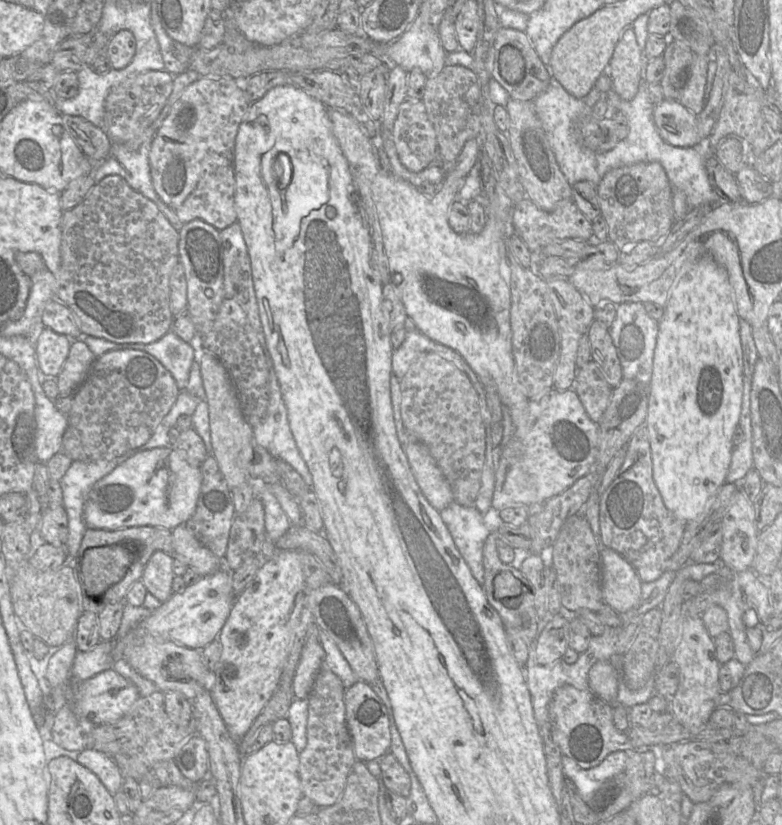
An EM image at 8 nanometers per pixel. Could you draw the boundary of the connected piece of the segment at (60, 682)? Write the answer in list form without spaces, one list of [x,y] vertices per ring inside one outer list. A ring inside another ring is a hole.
[[[75,636],[59,647],[48,659],[46,680],[50,687],[52,709],[56,715],[58,710],[67,705],[79,718],[89,721],[92,725],[112,724],[121,719],[139,698],[133,683],[119,675],[112,668],[94,677],[80,681],[72,681],[72,668],[78,652]]]

